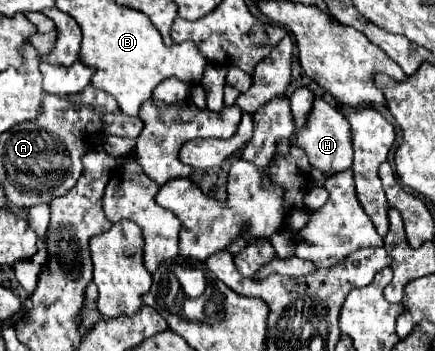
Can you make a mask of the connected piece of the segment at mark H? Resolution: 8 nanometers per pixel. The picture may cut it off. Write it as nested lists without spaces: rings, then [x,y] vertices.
[[[314,98],[312,110],[306,118],[306,124],[298,132],[294,132],[290,142],[294,142],[296,148],[304,150],[310,164],[320,172],[326,172],[326,170],[342,172],[342,170],[352,166],[352,130],[350,130],[350,124],[342,112],[338,112],[334,106],[330,106],[322,98]]]

